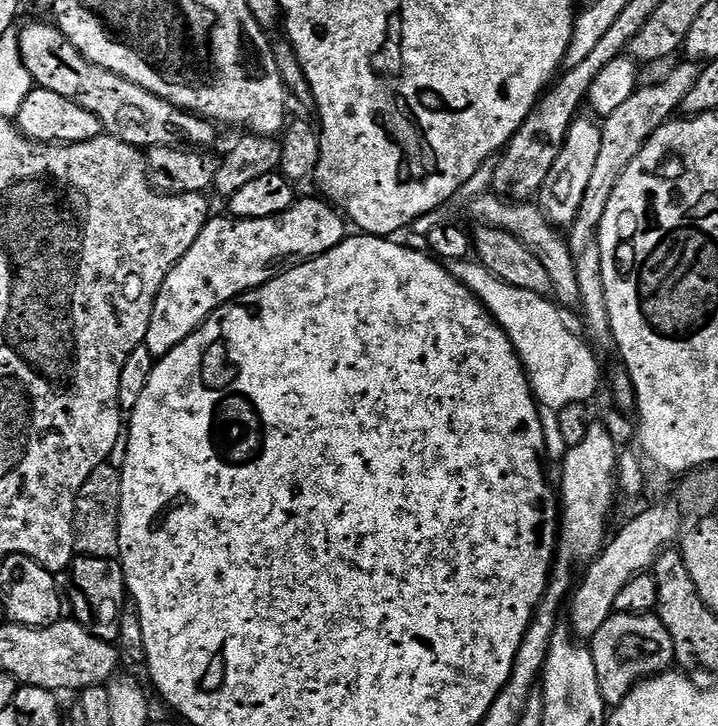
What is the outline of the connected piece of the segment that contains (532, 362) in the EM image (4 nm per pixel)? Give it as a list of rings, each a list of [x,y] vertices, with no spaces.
[[[449,260],[448,272],[456,281],[470,289],[487,309],[493,320],[510,338],[520,355],[521,365],[528,377],[528,387],[541,409],[559,410],[571,404],[587,405],[602,386],[602,372],[591,350],[568,329],[559,307],[548,296],[519,289],[497,279],[477,261]]]

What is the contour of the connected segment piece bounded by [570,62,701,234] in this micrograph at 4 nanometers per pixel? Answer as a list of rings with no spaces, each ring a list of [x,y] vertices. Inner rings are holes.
[[[683,62],[676,69],[665,71],[655,82],[645,83],[643,86],[637,87],[634,94],[630,94],[630,98],[626,98],[626,102],[622,102],[622,106],[618,106],[618,110],[614,110],[614,114],[603,117],[600,133],[602,134],[602,144],[598,149],[598,162],[594,162],[594,170],[590,177],[590,186],[586,186],[586,194],[582,194],[582,206],[576,215],[576,221],[571,224],[570,232],[574,234],[586,234],[590,232],[597,234],[600,223],[602,222],[602,214],[606,210],[606,202],[608,196],[612,193],[612,187],[618,182],[618,178],[626,170],[626,166],[630,166],[630,162],[634,162],[634,158],[642,150],[642,146],[656,133],[662,125],[667,124],[669,120],[677,115],[677,112],[683,105],[686,94],[690,92],[694,82],[700,77],[701,65],[696,62]]]

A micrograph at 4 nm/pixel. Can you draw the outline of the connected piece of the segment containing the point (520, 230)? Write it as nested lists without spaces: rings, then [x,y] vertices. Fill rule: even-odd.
[[[488,191],[480,197],[469,201],[466,205],[466,211],[474,219],[480,220],[476,222],[483,222],[489,228],[501,228],[507,232],[516,233],[517,239],[533,252],[534,257],[542,262],[546,273],[550,274],[550,282],[553,283],[551,295],[554,297],[557,305],[575,305],[579,301],[578,277],[575,274],[569,241],[566,239],[565,233],[545,216],[539,203],[513,202],[507,198],[497,196],[493,191]],[[560,232],[563,232],[563,234]]]

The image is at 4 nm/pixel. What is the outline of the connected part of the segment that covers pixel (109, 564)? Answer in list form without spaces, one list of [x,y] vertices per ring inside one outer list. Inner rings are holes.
[[[77,555],[66,569],[68,576],[68,596],[66,592],[66,604],[72,607],[71,615],[85,628],[94,638],[116,642],[120,639],[120,616],[126,607],[126,589],[124,586],[124,572],[120,569],[116,560],[103,560],[102,558],[90,558],[89,556]]]

